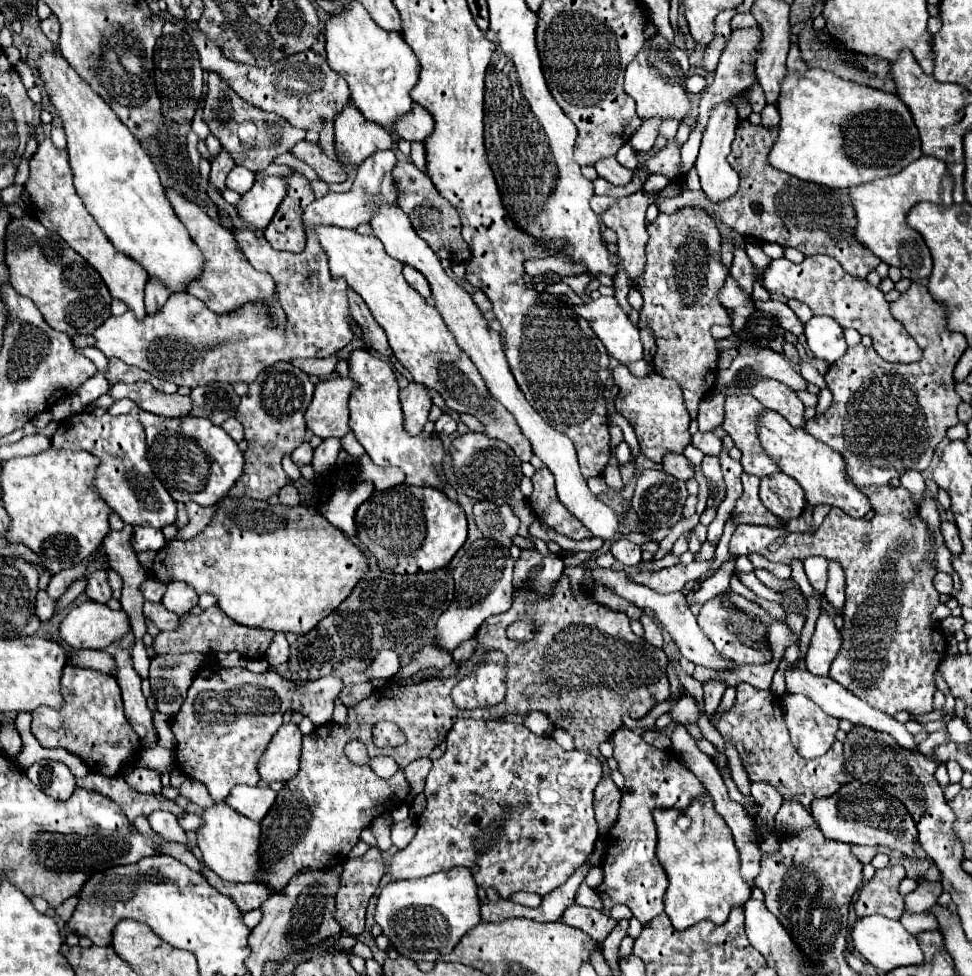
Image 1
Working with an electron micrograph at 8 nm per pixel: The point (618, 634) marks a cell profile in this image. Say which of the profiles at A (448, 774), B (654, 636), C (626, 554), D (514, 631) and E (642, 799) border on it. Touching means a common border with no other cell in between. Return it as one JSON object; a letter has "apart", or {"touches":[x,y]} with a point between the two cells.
{"A":{"touches":[595,785]},"B":{"touches":[651,644]},"C":"apart","D":{"touches":[533,635]},"E":{"touches":[617,813]}}

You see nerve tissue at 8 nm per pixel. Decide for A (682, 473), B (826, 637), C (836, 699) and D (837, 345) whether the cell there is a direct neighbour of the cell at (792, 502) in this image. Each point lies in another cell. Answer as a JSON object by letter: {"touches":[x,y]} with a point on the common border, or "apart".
{"A":"apart","B":"apart","C":"apart","D":"apart"}

